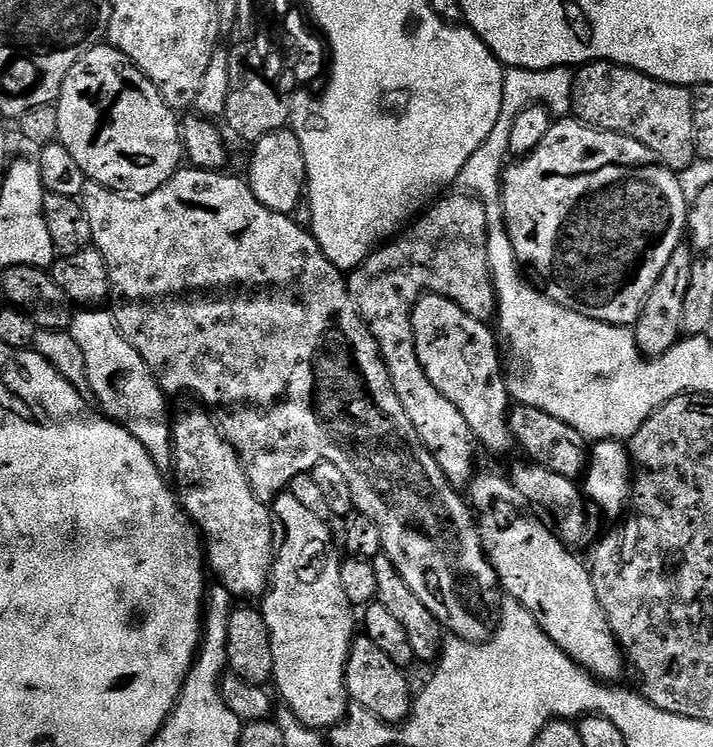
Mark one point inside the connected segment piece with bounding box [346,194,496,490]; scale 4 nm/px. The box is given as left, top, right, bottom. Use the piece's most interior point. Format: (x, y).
(445, 254)

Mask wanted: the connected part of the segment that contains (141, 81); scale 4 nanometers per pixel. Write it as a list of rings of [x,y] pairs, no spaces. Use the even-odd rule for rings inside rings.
[[[107,42],[97,44],[96,47],[91,48],[86,54],[82,54],[82,58],[78,58],[78,62],[74,62],[70,74],[66,74],[66,82],[62,82],[60,99],[56,101],[54,107],[58,114],[59,143],[63,144],[66,150],[70,150],[71,156],[74,157],[74,162],[78,162],[78,166],[82,166],[85,177],[93,184],[106,186],[111,192],[122,192],[130,196],[145,196],[162,187],[182,167],[182,161],[185,159],[184,141],[182,139],[181,121],[179,119],[176,121],[177,113],[164,101],[162,94],[154,86],[154,82],[147,80],[138,71],[136,65],[126,58],[126,54],[122,54],[117,48],[112,47]]]

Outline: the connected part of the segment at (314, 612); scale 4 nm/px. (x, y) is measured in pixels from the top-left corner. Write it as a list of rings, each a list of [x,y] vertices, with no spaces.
[[[281,494],[277,496],[275,500],[272,501],[270,505],[270,511],[274,517],[275,527],[278,529],[278,547],[276,550],[276,555],[274,557],[274,563],[272,565],[272,575],[270,577],[268,590],[264,593],[262,597],[262,611],[264,613],[264,617],[266,618],[266,630],[270,630],[270,646],[274,650],[274,670],[272,671],[272,675],[274,677],[274,685],[276,684],[277,688],[275,688],[275,691],[278,693],[278,696],[278,691],[280,691],[280,696],[282,699],[284,699],[281,701],[283,701],[286,707],[292,711],[292,717],[294,717],[299,724],[304,724],[307,728],[314,728],[317,730],[331,730],[331,728],[333,728],[335,724],[337,724],[337,722],[340,721],[344,717],[344,715],[348,713],[350,697],[348,691],[346,690],[346,678],[344,677],[344,675],[346,674],[346,666],[348,665],[348,655],[350,654],[350,650],[352,649],[352,641],[358,632],[357,613],[354,611],[351,602],[349,602],[349,600],[346,598],[346,590],[342,590],[342,566],[344,565],[344,560],[342,559],[342,552],[341,549],[337,547],[335,543],[333,543],[334,536],[333,533],[330,531],[329,525],[327,528],[327,526],[324,525],[325,521],[321,519],[321,517],[315,516],[314,514],[310,514],[310,510],[306,510],[304,507],[302,507],[302,505],[298,503],[298,498],[294,498],[290,494]]]

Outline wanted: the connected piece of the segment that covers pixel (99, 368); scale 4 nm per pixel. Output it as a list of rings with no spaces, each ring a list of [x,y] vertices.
[[[80,310],[73,315],[70,329],[74,342],[86,357],[86,374],[90,374],[90,386],[98,394],[103,415],[127,430],[146,446],[150,458],[158,470],[168,474],[173,471],[172,425],[168,416],[169,397],[160,389],[150,366],[142,362],[142,354],[122,338],[111,311]]]

